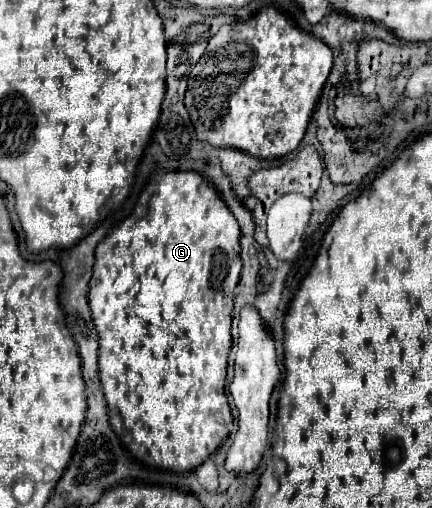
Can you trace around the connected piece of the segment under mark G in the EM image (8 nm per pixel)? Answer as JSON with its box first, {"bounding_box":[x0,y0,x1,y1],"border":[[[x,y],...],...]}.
{"bounding_box":[88,168,242,472],"border":[[[156,168],[148,184],[144,186],[142,194],[138,196],[138,204],[134,212],[130,214],[130,218],[122,220],[96,246],[96,262],[94,262],[94,272],[90,280],[88,300],[90,300],[94,324],[100,334],[100,354],[98,354],[100,380],[102,380],[104,396],[108,402],[110,422],[112,422],[114,432],[122,438],[128,450],[144,464],[174,470],[174,472],[194,470],[212,452],[216,452],[222,438],[230,434],[233,417],[224,386],[226,386],[226,364],[228,364],[228,354],[232,346],[230,326],[232,326],[232,310],[234,310],[234,290],[240,280],[240,268],[242,268],[238,234],[240,234],[240,228],[236,224],[236,218],[232,216],[232,212],[228,212],[228,206],[224,204],[224,200],[220,200],[220,194],[216,192],[216,188],[212,188],[198,172],[160,172]]]}

